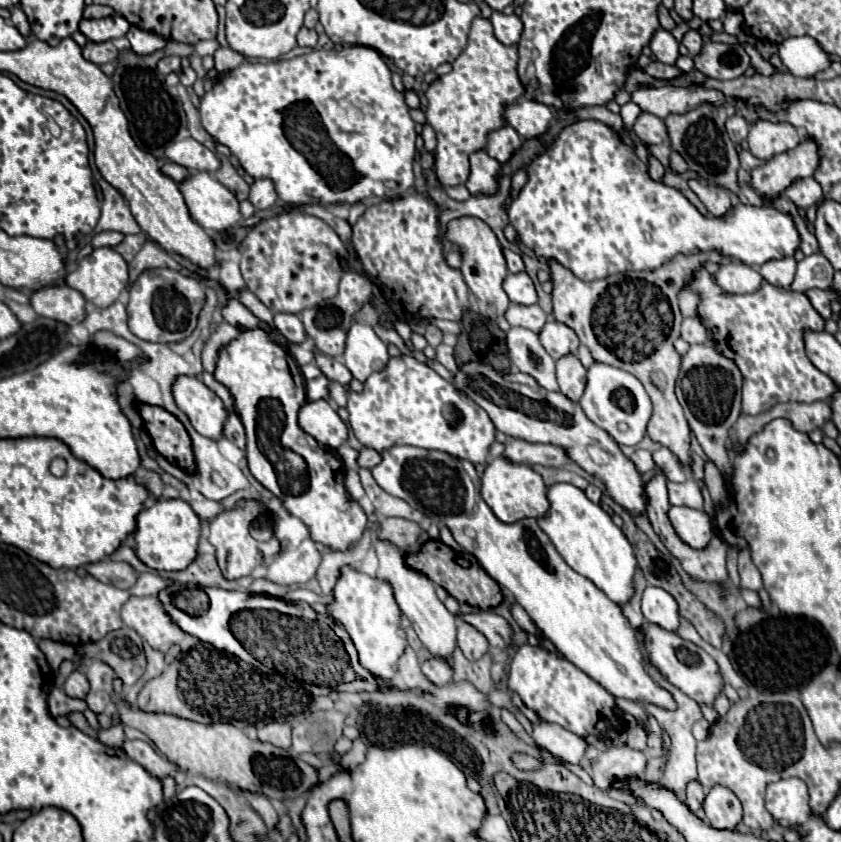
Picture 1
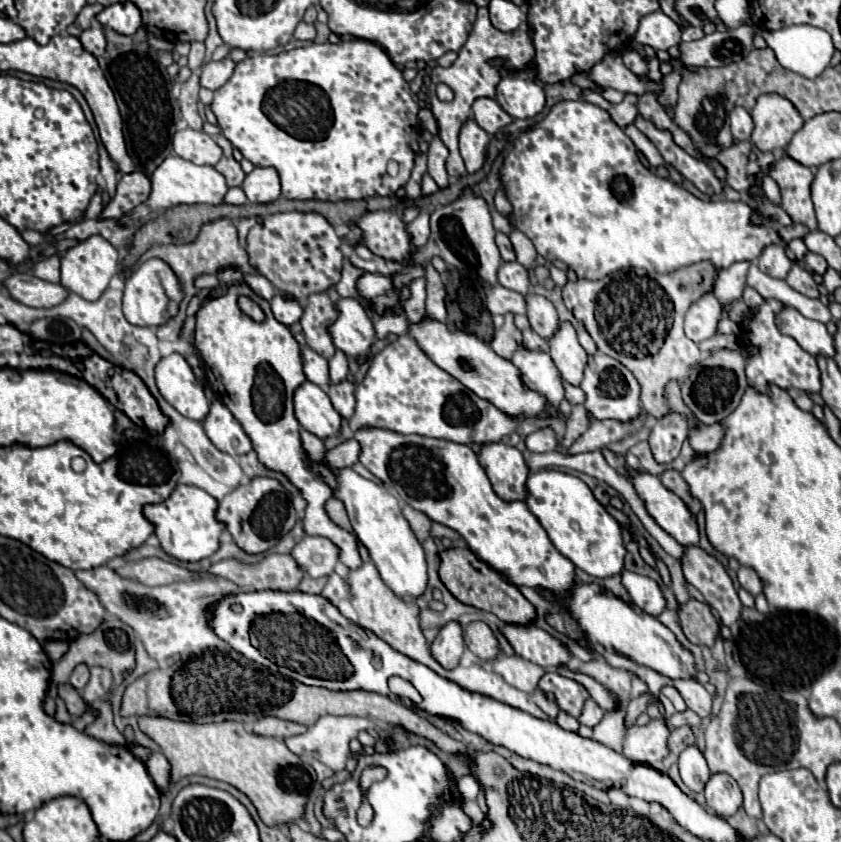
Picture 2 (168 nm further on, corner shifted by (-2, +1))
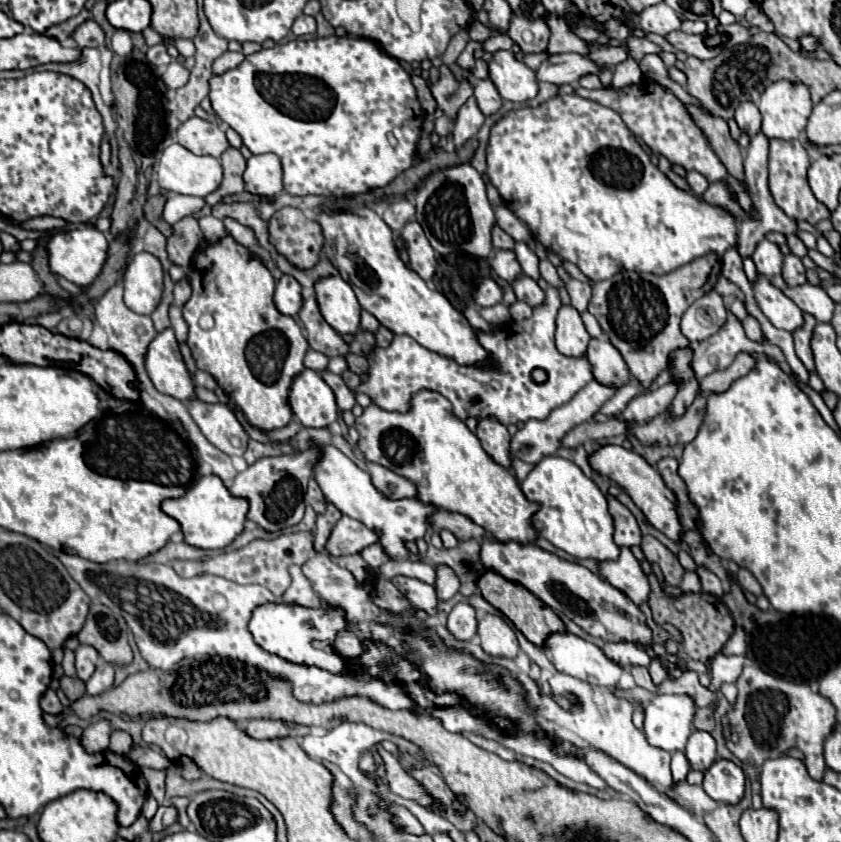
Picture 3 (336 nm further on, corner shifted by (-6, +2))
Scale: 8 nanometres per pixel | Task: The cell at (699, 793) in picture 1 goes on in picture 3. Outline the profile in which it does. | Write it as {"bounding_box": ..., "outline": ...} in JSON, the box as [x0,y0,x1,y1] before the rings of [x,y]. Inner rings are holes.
{"bounding_box":[686,730,716,770],"outline":[[[694,730],[686,744],[686,758],[694,770],[706,770],[716,760],[716,742],[710,732]]]}

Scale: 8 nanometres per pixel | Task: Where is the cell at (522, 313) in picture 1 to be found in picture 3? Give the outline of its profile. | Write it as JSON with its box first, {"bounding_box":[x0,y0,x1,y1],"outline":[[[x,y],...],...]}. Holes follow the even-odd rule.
{"bounding_box":[472,278,502,306],"outline":[[[486,278],[478,284],[476,292],[472,294],[472,302],[478,306],[494,306],[494,304],[502,302],[502,290],[494,280]]]}

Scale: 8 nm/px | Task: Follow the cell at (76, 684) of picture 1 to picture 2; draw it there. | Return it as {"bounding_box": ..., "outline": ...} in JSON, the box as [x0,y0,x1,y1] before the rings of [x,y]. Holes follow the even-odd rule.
{"bounding_box":[70,665,90,693],"outline":[[[78,665],[78,667],[72,671],[72,675],[70,675],[70,685],[74,685],[74,689],[78,689],[78,693],[82,693],[84,685],[88,683],[88,677],[90,677],[88,667],[86,667],[86,665]]]}

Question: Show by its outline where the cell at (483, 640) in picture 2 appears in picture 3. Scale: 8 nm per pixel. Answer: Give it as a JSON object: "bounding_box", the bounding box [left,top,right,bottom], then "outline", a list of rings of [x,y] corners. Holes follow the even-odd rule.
{"bounding_box":[478,614,520,658],"outline":[[[482,614],[478,620],[478,636],[482,648],[492,656],[516,658],[520,652],[514,630],[500,616]]]}

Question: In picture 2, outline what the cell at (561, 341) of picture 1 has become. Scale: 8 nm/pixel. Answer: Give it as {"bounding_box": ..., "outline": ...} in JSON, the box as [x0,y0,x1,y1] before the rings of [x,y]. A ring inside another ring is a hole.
{"bounding_box":[526,293,560,341],"outline":[[[530,293],[526,297],[526,303],[528,303],[528,321],[530,321],[532,329],[542,339],[548,341],[554,335],[554,329],[558,329],[558,325],[560,325],[554,305],[546,297],[540,297],[534,293]]]}

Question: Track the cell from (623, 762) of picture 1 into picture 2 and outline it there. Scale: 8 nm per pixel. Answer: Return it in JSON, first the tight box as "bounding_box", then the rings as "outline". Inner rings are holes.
{"bounding_box":[622,719,670,765],"outline":[[[652,719],[644,727],[632,729],[622,743],[622,753],[634,763],[642,765],[656,765],[660,763],[666,755],[666,739],[670,731],[666,729],[662,719]]]}

